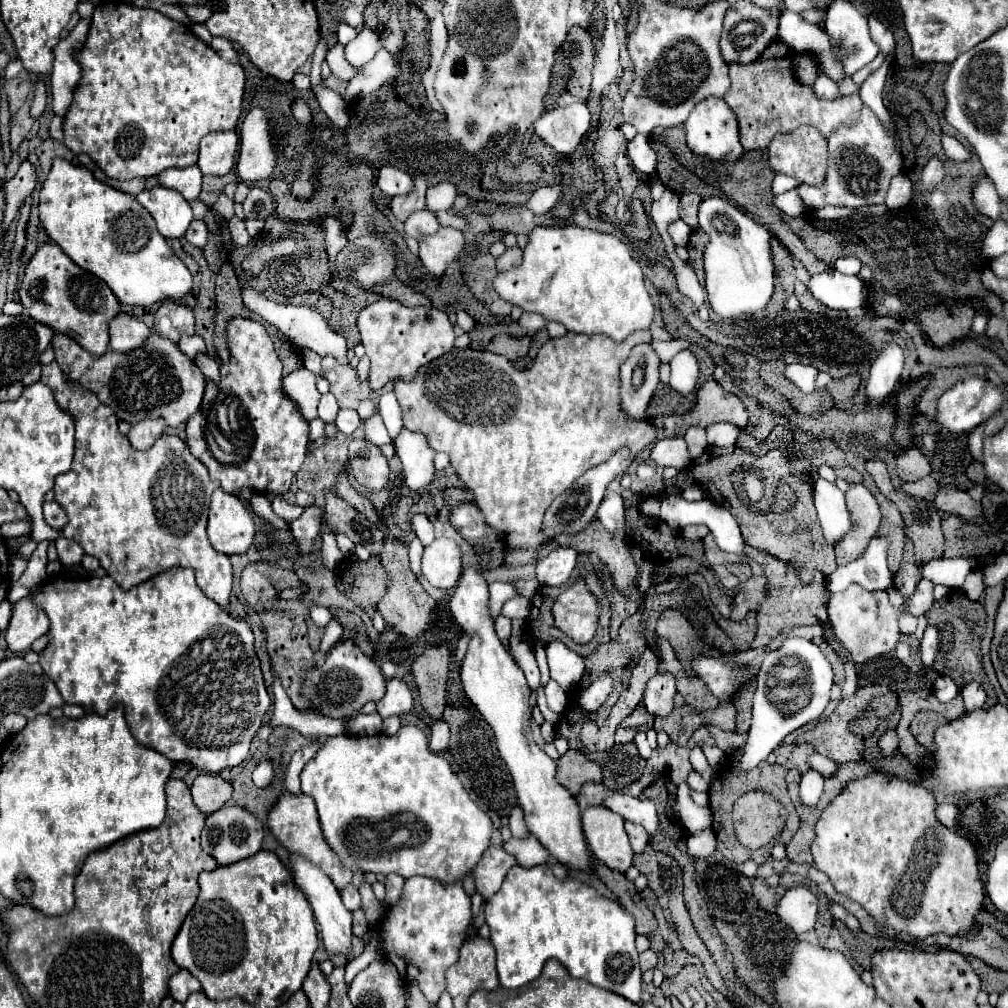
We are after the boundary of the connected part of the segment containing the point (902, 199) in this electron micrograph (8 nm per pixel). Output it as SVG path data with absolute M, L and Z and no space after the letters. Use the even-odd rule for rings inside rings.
M899 174L891 182L891 188L885 198L885 206L889 210L899 210L909 206L909 202L911 202L911 180L905 174Z

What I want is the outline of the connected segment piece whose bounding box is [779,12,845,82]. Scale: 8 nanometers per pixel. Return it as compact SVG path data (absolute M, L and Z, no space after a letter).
M785 12L779 20L779 38L795 52L809 50L817 56L821 72L827 74L831 80L843 80L841 66L833 56L833 46L829 42L827 32L817 24L807 24L797 12Z

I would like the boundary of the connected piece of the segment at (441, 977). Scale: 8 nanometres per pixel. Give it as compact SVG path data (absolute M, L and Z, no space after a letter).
M413 876L405 882L399 902L385 912L385 956L393 962L405 982L417 982L431 1006L445 990L445 970L457 962L471 920L471 896L457 880L453 884L437 882L427 876Z

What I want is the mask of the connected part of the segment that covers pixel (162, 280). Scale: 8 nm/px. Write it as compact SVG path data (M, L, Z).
M63 158L53 160L51 172L41 186L39 220L47 236L77 266L101 278L121 304L181 302L191 294L193 276L157 230L153 216L131 194L95 180L85 166L75 166Z

